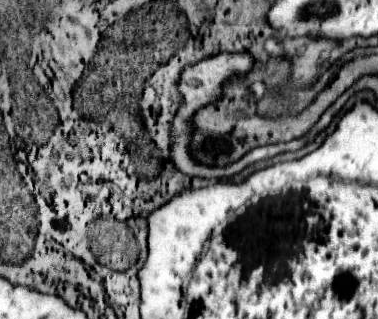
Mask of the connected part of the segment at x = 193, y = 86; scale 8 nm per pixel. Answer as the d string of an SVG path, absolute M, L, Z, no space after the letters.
M218 53L212 57L204 57L194 65L186 65L180 71L178 93L180 105L188 103L214 103L220 97L220 85L226 81L232 71L246 73L252 67L252 57Z

